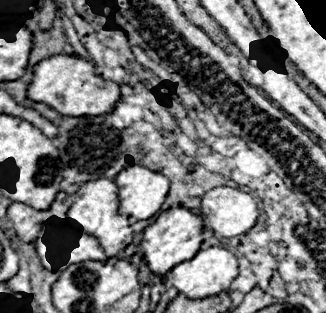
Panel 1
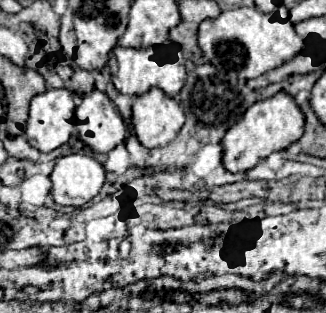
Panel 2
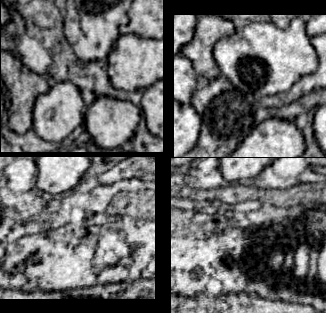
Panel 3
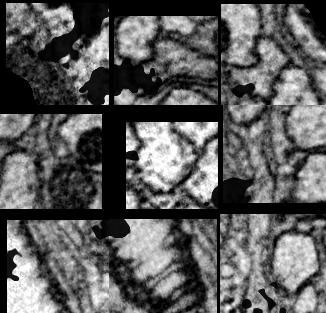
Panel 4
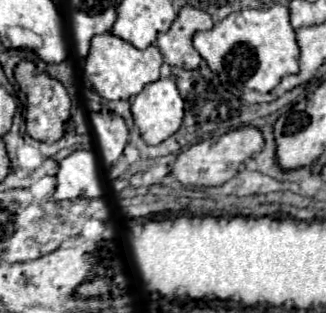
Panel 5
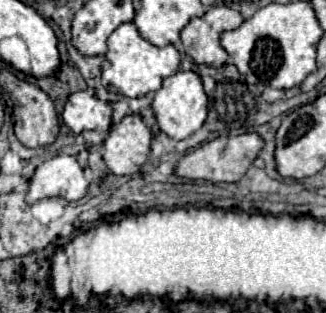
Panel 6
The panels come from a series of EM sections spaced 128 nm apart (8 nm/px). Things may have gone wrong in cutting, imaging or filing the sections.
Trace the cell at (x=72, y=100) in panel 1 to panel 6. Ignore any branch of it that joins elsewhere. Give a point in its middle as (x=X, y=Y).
(x=226, y=159)

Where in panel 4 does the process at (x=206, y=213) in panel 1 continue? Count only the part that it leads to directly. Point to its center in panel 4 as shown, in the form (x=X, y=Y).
(x=295, y=260)

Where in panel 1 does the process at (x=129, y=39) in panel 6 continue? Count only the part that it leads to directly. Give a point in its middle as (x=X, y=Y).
(x=94, y=209)

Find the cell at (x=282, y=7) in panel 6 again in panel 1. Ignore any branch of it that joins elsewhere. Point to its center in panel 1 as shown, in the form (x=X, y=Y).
(x=29, y=168)

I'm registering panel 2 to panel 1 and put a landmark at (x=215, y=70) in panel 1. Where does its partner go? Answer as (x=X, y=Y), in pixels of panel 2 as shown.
(x=203, y=249)

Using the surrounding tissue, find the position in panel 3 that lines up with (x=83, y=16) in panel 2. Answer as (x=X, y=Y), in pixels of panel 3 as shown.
(x=83, y=11)

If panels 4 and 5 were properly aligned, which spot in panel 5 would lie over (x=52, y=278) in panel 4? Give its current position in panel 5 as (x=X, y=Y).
(x=286, y=220)

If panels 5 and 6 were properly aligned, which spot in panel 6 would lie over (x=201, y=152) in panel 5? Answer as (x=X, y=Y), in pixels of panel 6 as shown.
(x=217, y=149)

